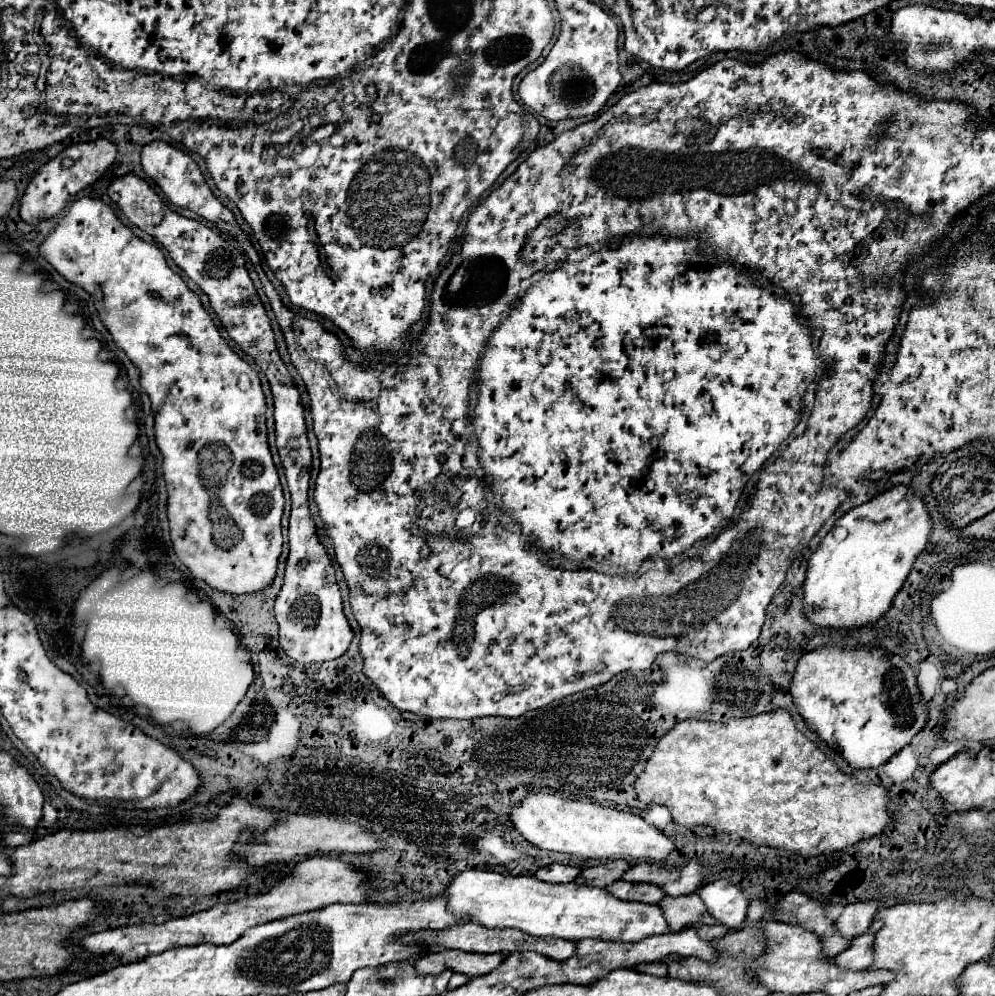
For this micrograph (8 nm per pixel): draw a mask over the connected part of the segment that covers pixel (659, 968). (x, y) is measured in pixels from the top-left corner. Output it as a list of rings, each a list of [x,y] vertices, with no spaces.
[[[649,962],[649,964],[641,964],[641,966],[635,966],[635,970],[639,972],[645,972],[645,974],[651,974],[651,976],[667,976],[667,964],[665,962]]]

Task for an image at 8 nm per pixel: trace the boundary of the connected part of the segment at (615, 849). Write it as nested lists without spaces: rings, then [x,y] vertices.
[[[555,792],[529,794],[519,806],[515,806],[511,810],[511,822],[525,836],[525,840],[531,842],[533,846],[539,846],[539,848],[551,850],[551,852],[571,854],[571,856],[577,856],[581,860],[617,860],[617,858],[623,858],[627,862],[637,862],[637,860],[665,862],[669,858],[669,854],[675,850],[675,844],[659,828],[647,824],[637,814],[619,812],[615,808],[607,808],[607,806],[601,806],[601,804],[595,804],[595,802],[567,800],[567,798],[561,798]]]

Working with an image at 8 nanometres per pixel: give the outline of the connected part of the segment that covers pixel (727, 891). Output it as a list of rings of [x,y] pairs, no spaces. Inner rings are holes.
[[[727,880],[705,884],[699,890],[699,896],[705,902],[709,914],[717,918],[717,922],[729,928],[737,928],[745,922],[749,900],[741,888],[729,884]]]

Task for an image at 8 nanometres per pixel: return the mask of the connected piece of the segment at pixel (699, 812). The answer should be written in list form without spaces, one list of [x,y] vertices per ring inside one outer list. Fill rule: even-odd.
[[[777,710],[773,714],[759,714],[759,716],[751,716],[751,718],[741,718],[741,720],[729,720],[725,724],[719,722],[703,722],[703,720],[683,720],[677,722],[655,746],[653,756],[647,760],[641,776],[637,778],[637,782],[633,784],[635,792],[637,792],[637,800],[641,800],[643,804],[661,804],[667,806],[673,822],[679,826],[711,826],[719,832],[727,832],[727,834],[735,834],[755,846],[771,846],[771,848],[781,848],[793,854],[803,854],[803,856],[817,856],[817,854],[825,854],[825,852],[833,852],[833,850],[843,850],[859,840],[871,838],[875,834],[879,834],[887,824],[889,824],[889,810],[887,810],[887,790],[883,786],[875,786],[875,784],[855,784],[849,776],[841,774],[841,770],[811,742],[807,740],[793,724],[793,718],[785,712],[785,710]]]

